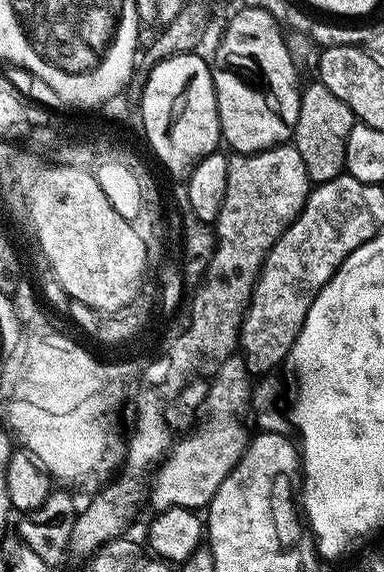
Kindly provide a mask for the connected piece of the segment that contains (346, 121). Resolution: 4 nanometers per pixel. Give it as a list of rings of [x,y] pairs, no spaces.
[[[313,81],[301,88],[300,113],[296,117],[292,146],[304,160],[304,169],[308,169],[311,184],[327,183],[340,177],[346,170],[346,150],[348,149],[348,133],[352,133],[355,125],[352,109],[332,89],[328,89],[320,81]]]

